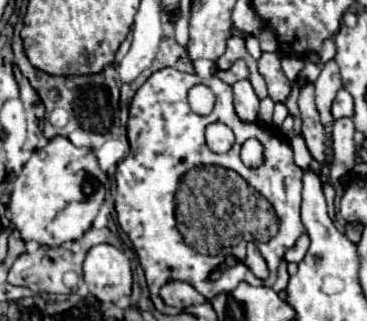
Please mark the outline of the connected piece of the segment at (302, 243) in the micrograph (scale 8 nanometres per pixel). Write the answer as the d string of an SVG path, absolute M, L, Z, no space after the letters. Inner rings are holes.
M304 232L298 240L296 240L296 244L286 252L286 260L288 262L300 262L302 258L304 258L304 254L306 254L306 250L308 250L308 244L310 244L310 240L308 240L308 234Z

